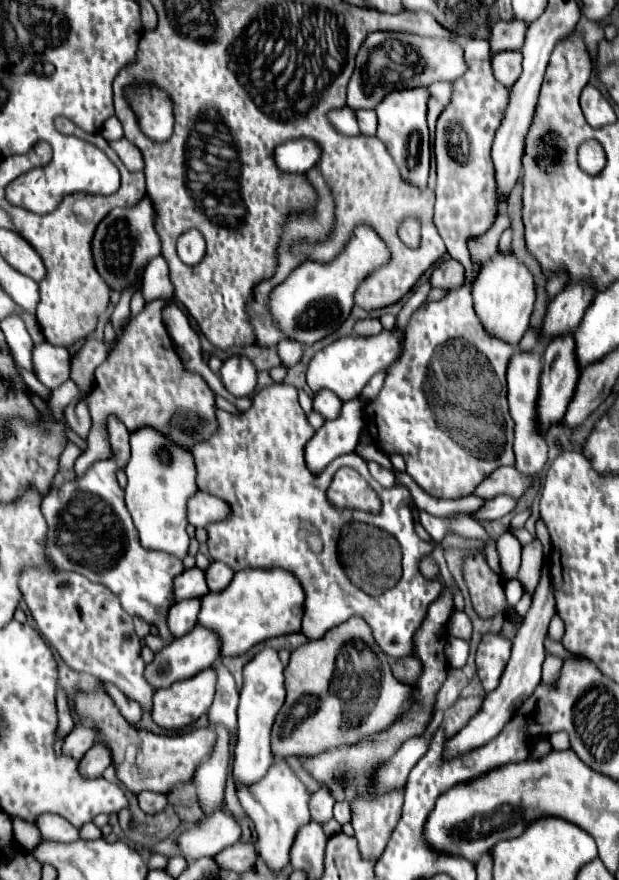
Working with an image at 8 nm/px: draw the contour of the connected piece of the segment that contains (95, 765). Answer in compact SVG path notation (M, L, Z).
M96 742L88 752L86 756L82 758L80 762L80 772L90 776L90 778L96 778L96 776L102 776L102 772L112 764L112 756L110 756L110 750L106 746L106 742Z

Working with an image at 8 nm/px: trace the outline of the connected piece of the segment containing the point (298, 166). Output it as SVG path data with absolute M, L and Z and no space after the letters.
M296 138L296 140L284 142L276 148L274 160L286 172L304 174L318 164L320 154L322 152L320 152L318 142L314 142L312 138Z

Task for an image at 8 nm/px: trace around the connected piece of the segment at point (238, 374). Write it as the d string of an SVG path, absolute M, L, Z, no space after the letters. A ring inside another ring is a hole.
M230 356L220 368L224 386L234 396L252 396L258 384L256 368L246 356Z

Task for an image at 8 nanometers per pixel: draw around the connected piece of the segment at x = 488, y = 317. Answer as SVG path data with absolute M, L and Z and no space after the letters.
M496 252L490 260L482 264L480 276L472 286L472 296L474 296L474 310L482 320L486 332L496 338L502 338L512 346L518 346L522 334L528 330L530 314L536 302L536 284L526 264L518 262L518 258L514 258L514 252L506 254Z

